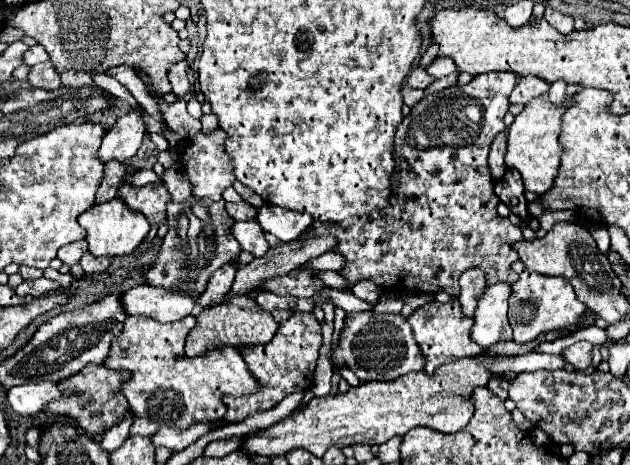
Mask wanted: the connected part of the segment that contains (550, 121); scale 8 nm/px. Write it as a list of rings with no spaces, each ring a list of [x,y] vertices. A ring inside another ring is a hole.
[[[567,98],[563,108],[555,108],[547,100],[531,100],[521,114],[515,116],[513,124],[507,128],[507,154],[505,168],[517,170],[523,178],[523,184],[529,192],[545,194],[551,188],[553,178],[557,176],[557,166],[561,160],[561,148],[557,146],[557,136],[561,132],[561,116],[567,110],[571,100]]]

